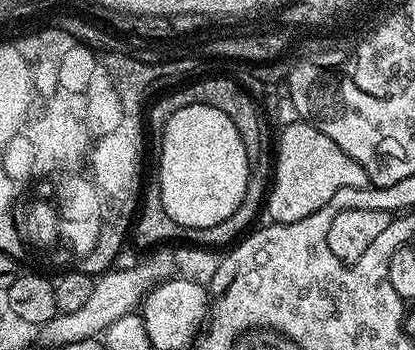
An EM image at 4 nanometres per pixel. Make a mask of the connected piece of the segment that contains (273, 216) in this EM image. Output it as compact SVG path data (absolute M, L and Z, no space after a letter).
M289 122L284 127L281 137L277 140L277 168L275 164L271 172L271 187L267 192L268 219L272 223L299 222L299 218L307 218L311 214L315 214L315 210L327 206L327 202L331 202L331 198L335 198L335 194L339 190L363 188L369 184L363 166L359 166L359 162L355 158L343 154L343 150L339 150L339 146L335 146L335 142L331 138L327 138L327 134L320 132L315 125L308 122Z

